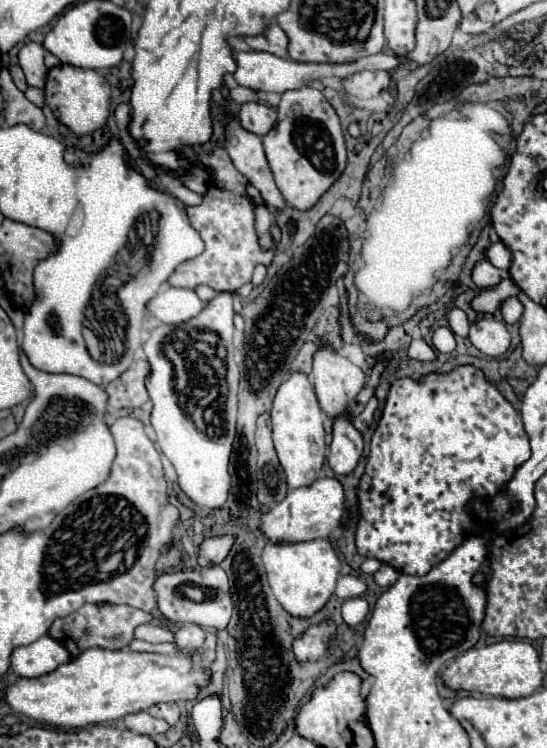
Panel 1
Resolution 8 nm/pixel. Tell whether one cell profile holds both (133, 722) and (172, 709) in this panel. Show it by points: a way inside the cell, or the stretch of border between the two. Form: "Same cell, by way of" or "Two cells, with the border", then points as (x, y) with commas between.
Two cells, with the border (147, 711), (151, 716), (154, 716), (155, 718), (166, 720), (170, 724), (170, 727)

